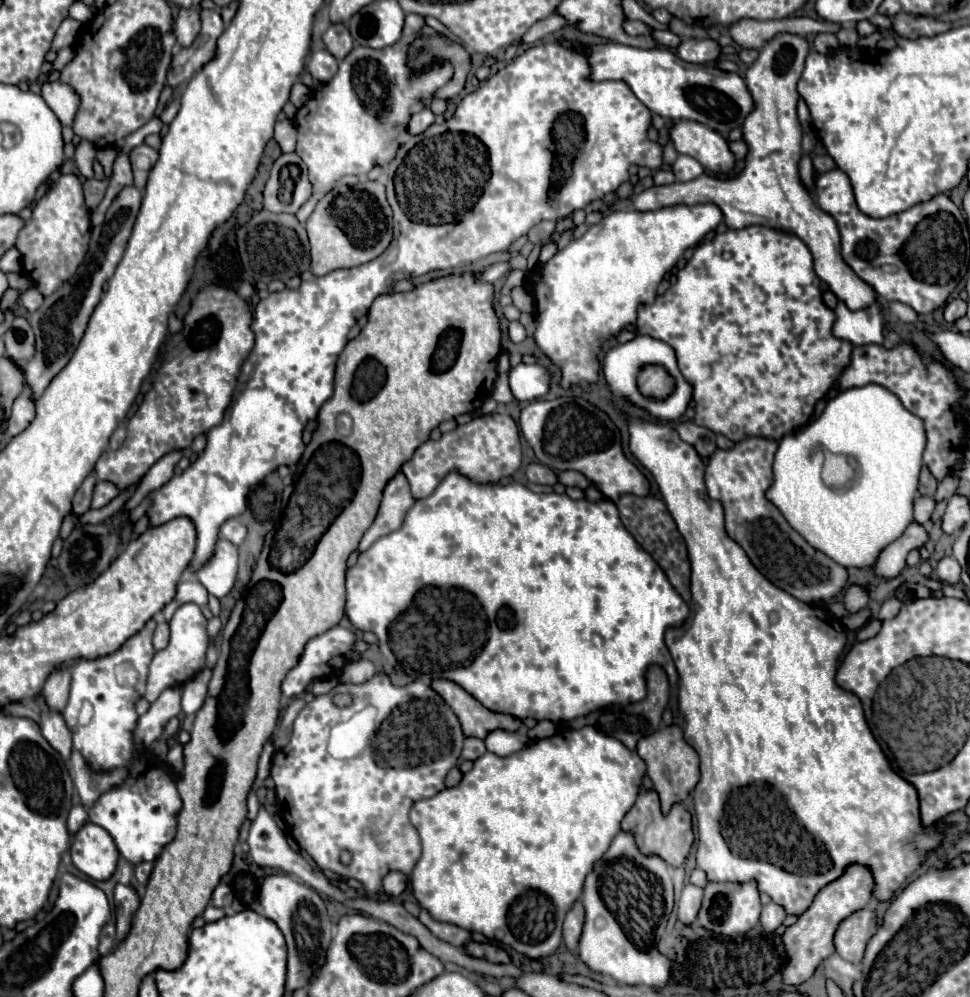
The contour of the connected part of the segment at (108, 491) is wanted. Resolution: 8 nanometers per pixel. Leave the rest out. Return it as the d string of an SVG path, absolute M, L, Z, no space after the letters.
M98 482L96 488L94 488L94 498L92 498L90 508L102 508L102 506L106 506L112 498L116 498L118 494L120 494L120 490L118 490L114 484L110 484L110 482Z

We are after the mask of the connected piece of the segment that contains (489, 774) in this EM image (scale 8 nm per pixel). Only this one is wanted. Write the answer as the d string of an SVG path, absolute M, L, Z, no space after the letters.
M588 726L582 730L560 730L558 734L554 734L550 738L528 744L526 748L522 748L520 752L516 752L508 758L500 758L492 752L486 752L484 756L480 756L474 762L474 768L464 774L464 778L458 786L444 788L436 796L416 802L410 808L410 822L418 830L420 840L422 840L422 856L410 876L413 895L420 902L420 906L430 910L430 916L438 922L456 924L470 932L480 932L486 938L494 938L502 944L508 944L514 950L518 950L530 958L542 958L542 956L556 952L556 948L562 942L564 916L566 916L568 908L572 908L572 904L580 898L586 874L594 868L594 862L600 860L600 856L604 856L610 842L620 832L620 822L636 802L644 772L646 772L646 764L644 764L644 760L640 760L640 756L636 752L624 748L624 744L620 744L620 740L616 740L612 736L604 736L602 732L596 732L594 728L588 728Z

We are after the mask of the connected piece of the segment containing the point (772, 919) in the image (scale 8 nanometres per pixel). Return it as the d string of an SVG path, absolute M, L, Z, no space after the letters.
M774 902L766 904L766 906L762 908L762 916L760 916L762 930L764 930L766 934L772 934L772 932L774 932L774 930L784 922L784 918L786 918L784 908L780 908L780 906L774 904Z

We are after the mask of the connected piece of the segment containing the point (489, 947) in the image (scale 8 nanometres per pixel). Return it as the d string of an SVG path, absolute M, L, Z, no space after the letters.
M470 942L470 944L466 944L466 950L476 958L484 958L484 960L490 960L490 962L496 962L496 964L508 964L510 962L510 954L496 944Z

